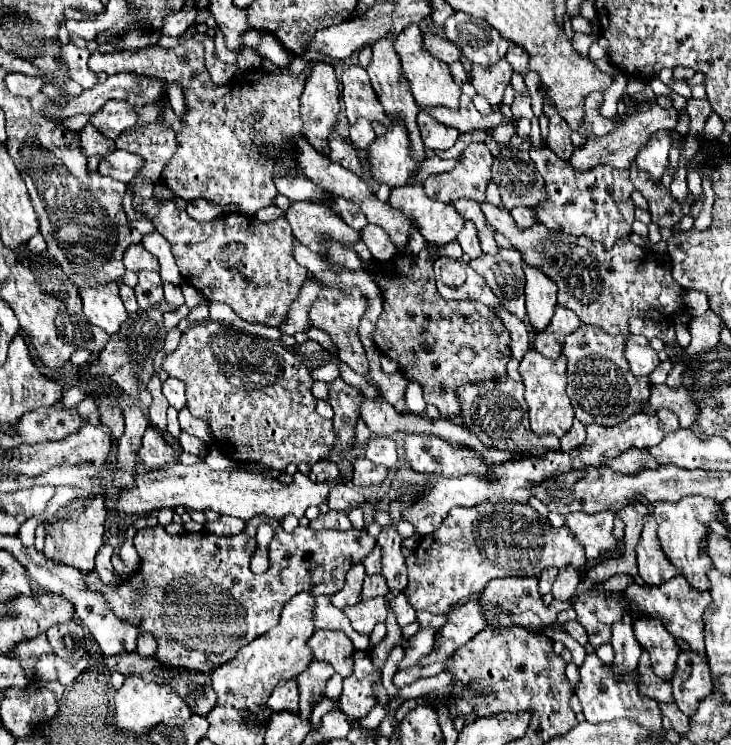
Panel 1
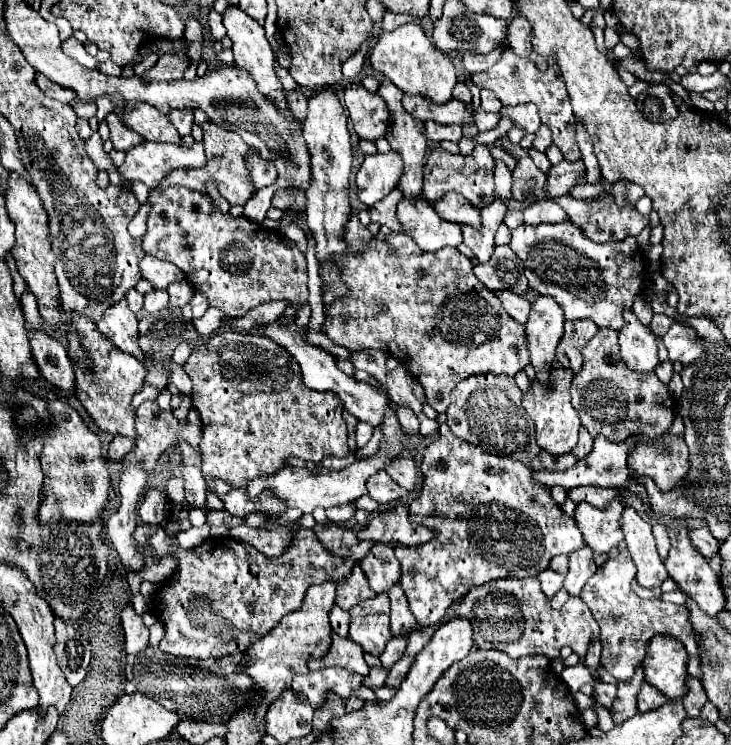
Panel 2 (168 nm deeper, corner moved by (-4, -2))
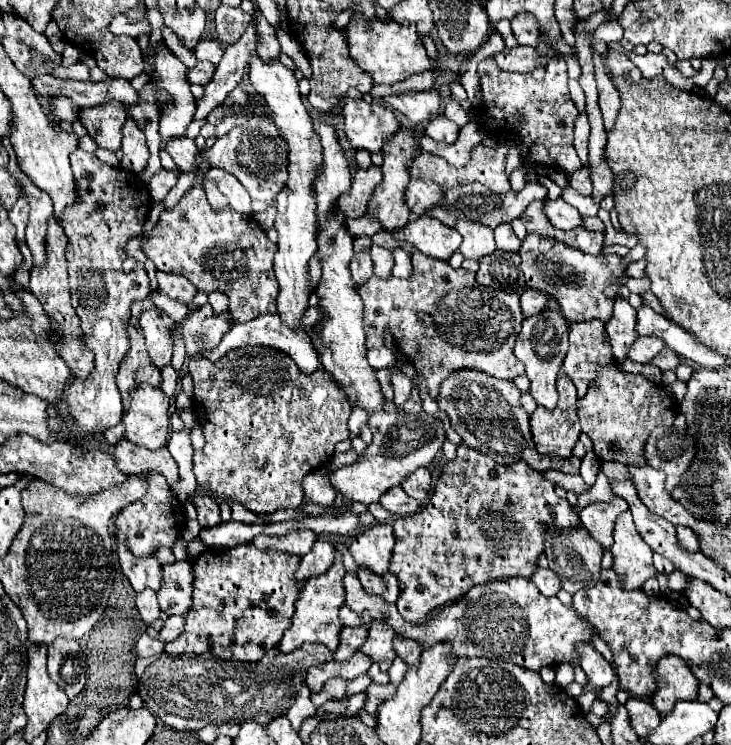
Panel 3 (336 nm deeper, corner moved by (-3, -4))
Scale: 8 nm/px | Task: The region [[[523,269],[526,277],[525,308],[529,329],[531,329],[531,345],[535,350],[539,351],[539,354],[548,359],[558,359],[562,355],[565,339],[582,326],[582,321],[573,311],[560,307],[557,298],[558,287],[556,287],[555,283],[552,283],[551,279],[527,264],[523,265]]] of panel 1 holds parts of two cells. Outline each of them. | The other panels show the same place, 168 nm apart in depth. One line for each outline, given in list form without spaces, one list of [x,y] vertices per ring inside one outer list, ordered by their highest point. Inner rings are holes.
[[[527,264],[523,265],[523,269],[526,277],[524,294],[529,329],[531,332],[542,333],[558,305],[558,287],[541,271],[534,270]]]
[[[558,304],[546,330],[542,333],[531,332],[531,345],[548,359],[558,359],[567,336],[574,334],[581,326],[582,321],[576,313]]]

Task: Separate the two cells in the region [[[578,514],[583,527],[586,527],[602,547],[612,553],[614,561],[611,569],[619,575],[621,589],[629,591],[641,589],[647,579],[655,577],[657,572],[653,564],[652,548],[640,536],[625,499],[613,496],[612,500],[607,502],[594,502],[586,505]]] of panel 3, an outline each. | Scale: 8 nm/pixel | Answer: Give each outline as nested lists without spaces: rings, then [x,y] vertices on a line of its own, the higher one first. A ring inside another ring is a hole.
[[[613,496],[607,502],[594,502],[578,512],[580,523],[602,544],[606,550],[613,544],[613,529],[616,518],[629,510],[628,502],[622,497]]]
[[[629,510],[616,518],[609,551],[614,557],[611,569],[619,575],[621,589],[641,589],[647,579],[655,577],[652,548],[640,536]]]

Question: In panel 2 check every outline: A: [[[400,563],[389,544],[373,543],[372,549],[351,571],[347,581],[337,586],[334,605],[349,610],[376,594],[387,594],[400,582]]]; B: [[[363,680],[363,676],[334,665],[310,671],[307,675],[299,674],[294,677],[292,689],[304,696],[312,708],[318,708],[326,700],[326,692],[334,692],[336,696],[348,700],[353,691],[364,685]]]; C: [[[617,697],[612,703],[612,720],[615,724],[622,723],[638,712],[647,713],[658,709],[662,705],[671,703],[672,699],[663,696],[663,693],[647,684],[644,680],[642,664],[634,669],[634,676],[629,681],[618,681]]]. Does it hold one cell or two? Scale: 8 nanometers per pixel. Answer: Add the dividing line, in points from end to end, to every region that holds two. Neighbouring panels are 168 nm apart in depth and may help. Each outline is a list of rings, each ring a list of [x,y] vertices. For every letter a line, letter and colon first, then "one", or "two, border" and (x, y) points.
A: two, border (358, 564), (367, 579), (367, 584), (375, 594)
B: one
C: two, border (644, 680), (636, 695), (636, 709), (638, 711)

